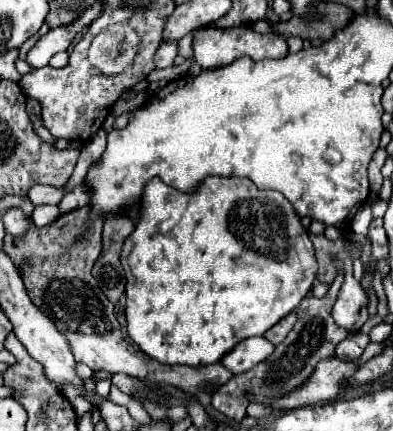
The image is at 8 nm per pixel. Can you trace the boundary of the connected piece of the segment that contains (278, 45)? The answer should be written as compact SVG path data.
M243 23L239 27L231 29L219 29L219 27L209 27L205 25L203 29L195 29L193 33L193 59L203 67L203 69L215 69L215 67L225 67L233 59L249 55L255 61L263 59L283 59L287 55L287 41L283 35L263 35L257 33L251 23Z

